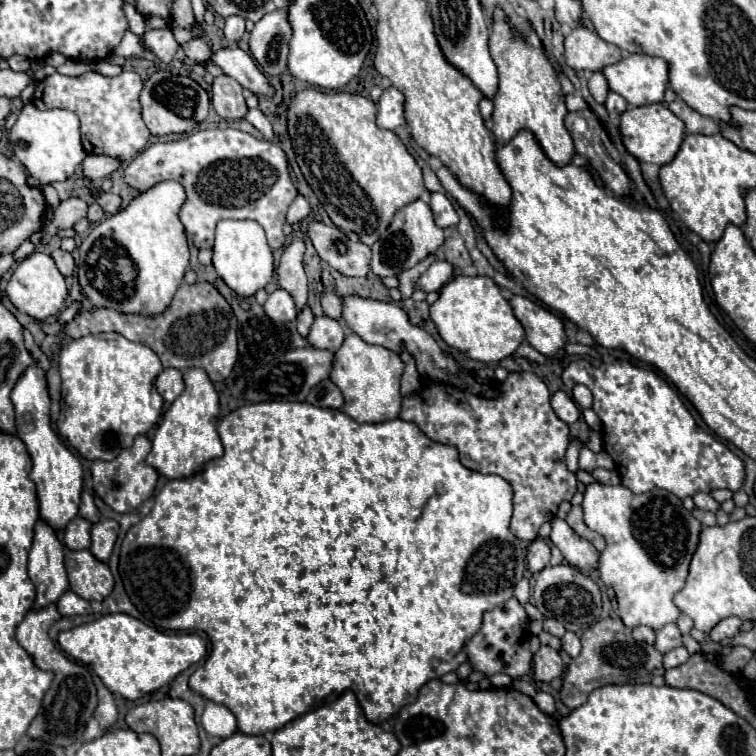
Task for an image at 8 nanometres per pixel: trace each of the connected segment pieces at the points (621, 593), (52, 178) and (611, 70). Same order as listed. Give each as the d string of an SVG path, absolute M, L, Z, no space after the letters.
M594 481L586 485L582 509L584 509L584 523L606 539L606 549L600 555L598 569L600 569L602 581L614 593L612 597L616 601L616 611L624 621L624 625L630 629L638 625L648 625L654 631L658 631L660 627L674 623L680 615L680 609L674 605L672 597L676 591L684 587L684 581L688 575L688 563L696 549L698 533L702 525L682 507L682 501L676 495L664 489L652 489L636 495L624 485L612 487L612 485L600 485Z
M26 103L16 125L10 131L10 145L20 163L28 173L42 185L66 181L74 175L76 167L84 161L86 151L80 141L80 121L78 115L68 109L38 109L32 103Z
M626 53L618 63L612 63L602 69L610 89L622 95L632 107L658 103L664 99L664 89L668 85L668 63L660 57L650 57L644 53Z

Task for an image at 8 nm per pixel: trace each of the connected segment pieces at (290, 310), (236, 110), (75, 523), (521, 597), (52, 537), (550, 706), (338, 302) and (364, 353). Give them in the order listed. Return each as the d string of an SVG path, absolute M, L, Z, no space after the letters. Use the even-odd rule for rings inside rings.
M276 289L274 293L268 295L268 299L264 303L264 311L272 321L286 323L286 321L296 319L296 305L294 305L290 293L286 293L282 289Z
M220 75L212 83L212 107L222 119L240 119L246 113L242 87L228 75Z
M74 517L64 531L64 543L68 549L88 549L92 539L90 539L90 529L92 523L84 517Z
M522 579L518 581L516 589L514 589L514 597L520 601L520 605L526 605L528 599L530 599L530 585L528 585L528 579Z
M38 521L34 533L28 557L28 575L36 585L34 609L44 609L56 603L70 585L64 567L64 549L58 535L44 521Z
M544 691L536 693L534 703L536 703L544 713L548 713L548 715L552 715L552 713L554 713L554 709L556 709L556 701L554 701L554 697L552 697L550 693L544 693Z
M326 291L322 297L322 309L326 315L336 317L338 321L342 321L342 299L336 297L332 291Z
M348 335L342 347L336 351L336 361L330 373L330 379L338 385L344 395L342 411L350 415L358 423L382 423L396 419L400 415L398 409L398 385L404 373L404 363L398 353L370 345L362 341L358 335Z

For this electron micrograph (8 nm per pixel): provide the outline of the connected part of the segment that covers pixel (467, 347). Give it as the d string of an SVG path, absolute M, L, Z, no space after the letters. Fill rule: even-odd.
M456 275L442 289L438 301L430 305L430 317L438 327L440 337L452 349L476 361L502 361L512 355L524 339L524 329L514 317L512 305L500 293L500 287L490 277Z

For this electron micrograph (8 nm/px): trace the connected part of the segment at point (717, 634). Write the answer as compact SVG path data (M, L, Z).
M732 617L732 619L722 619L716 627L712 627L712 631L708 633L708 637L710 637L712 641L722 641L722 639L726 639L726 637L732 637L732 635L738 633L740 623L742 623L742 621L736 619L736 617Z

